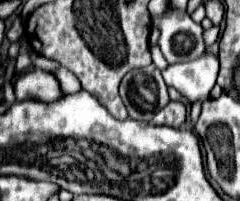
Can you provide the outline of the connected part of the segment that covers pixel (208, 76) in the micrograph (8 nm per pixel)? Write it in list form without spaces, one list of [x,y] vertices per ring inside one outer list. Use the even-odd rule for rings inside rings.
[[[205,50],[205,54],[193,62],[167,66],[163,70],[163,78],[165,78],[165,84],[173,86],[189,104],[195,104],[195,102],[209,100],[219,67],[217,56]]]

